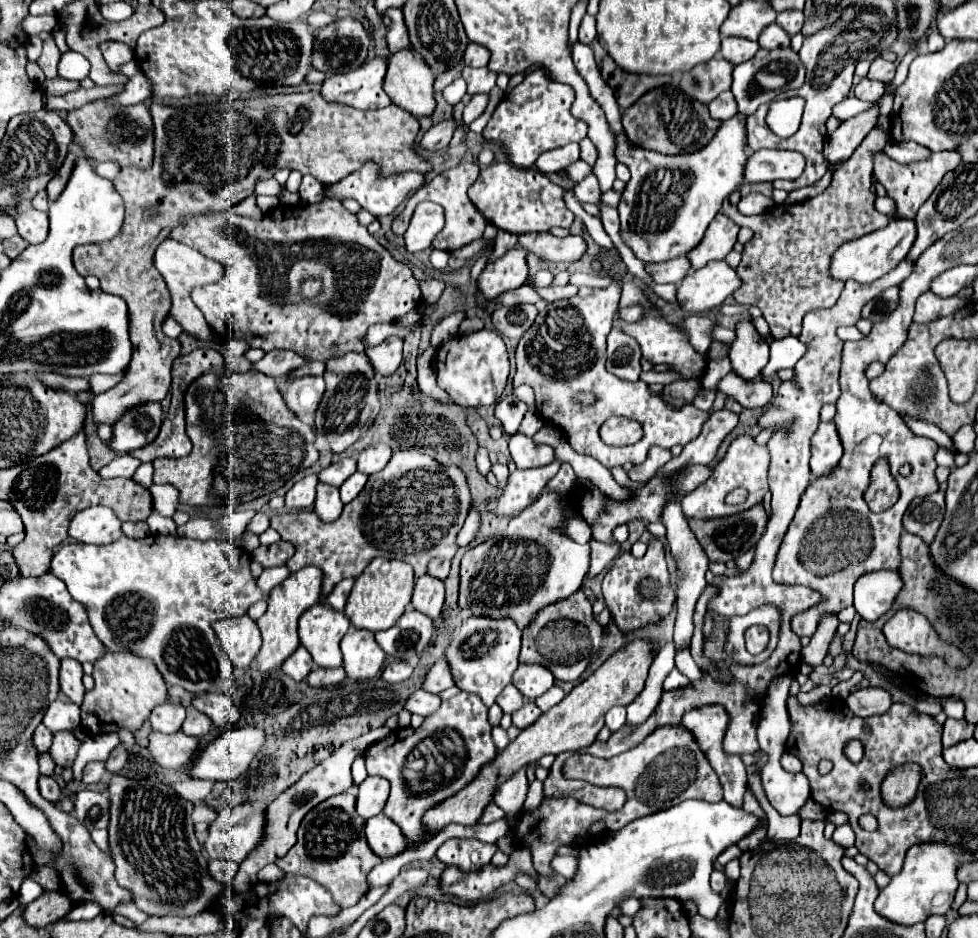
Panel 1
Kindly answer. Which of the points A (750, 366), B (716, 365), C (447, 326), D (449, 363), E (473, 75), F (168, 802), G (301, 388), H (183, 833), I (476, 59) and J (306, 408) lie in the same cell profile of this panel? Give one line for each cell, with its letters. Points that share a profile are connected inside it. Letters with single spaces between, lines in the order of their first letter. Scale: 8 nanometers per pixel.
A
B
C
D
E
F H
G J
I

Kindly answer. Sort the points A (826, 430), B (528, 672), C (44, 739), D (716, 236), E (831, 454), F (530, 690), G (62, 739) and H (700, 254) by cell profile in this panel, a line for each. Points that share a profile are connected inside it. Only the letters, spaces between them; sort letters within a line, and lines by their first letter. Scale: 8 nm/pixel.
A E
B F
C
D H
G

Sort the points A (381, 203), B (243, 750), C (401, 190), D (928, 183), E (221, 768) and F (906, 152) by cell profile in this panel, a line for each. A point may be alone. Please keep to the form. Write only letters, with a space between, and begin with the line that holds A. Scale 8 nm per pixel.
A C
B E
D
F

